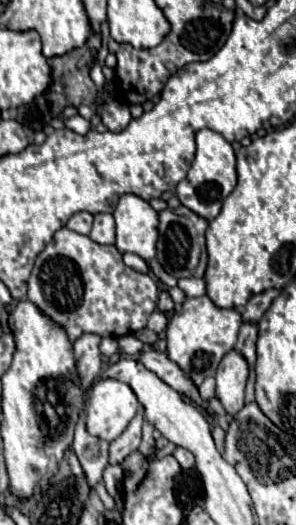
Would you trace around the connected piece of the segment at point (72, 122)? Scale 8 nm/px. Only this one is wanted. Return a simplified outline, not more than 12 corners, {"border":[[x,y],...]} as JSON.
{"border":[[80,115],[64,119],[66,129],[84,135],[90,121]]}

